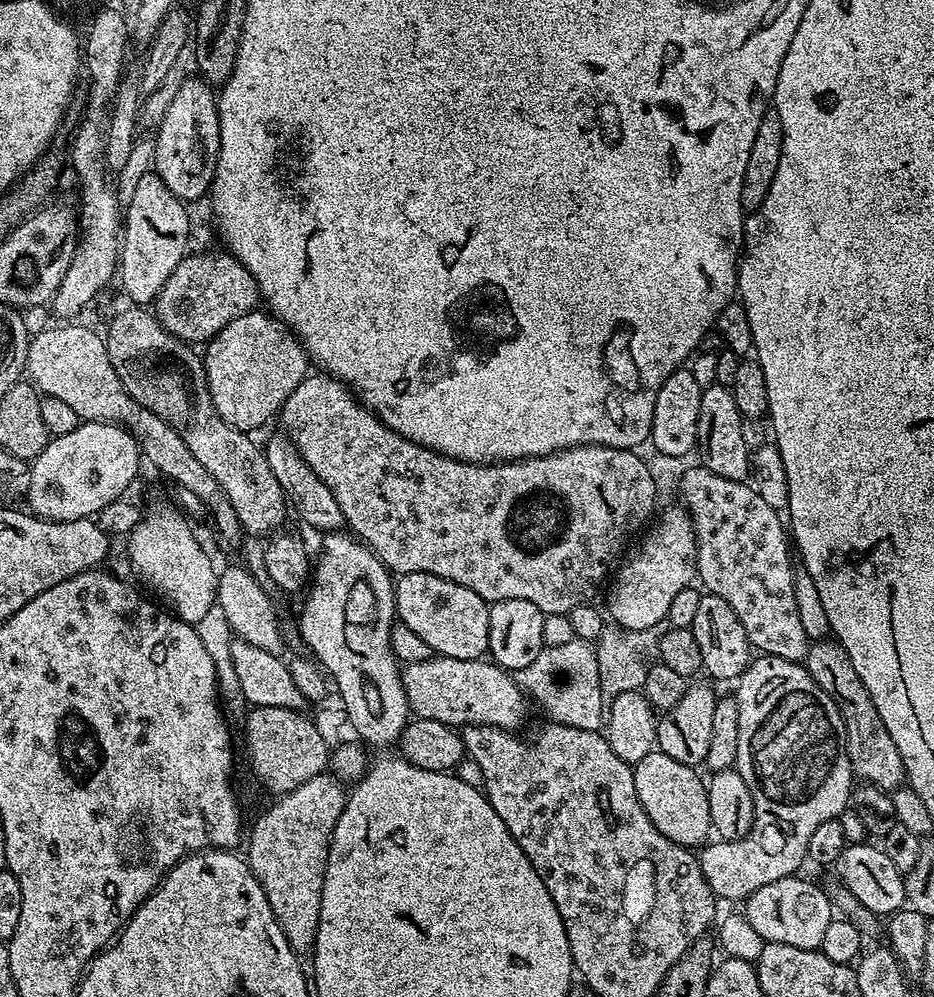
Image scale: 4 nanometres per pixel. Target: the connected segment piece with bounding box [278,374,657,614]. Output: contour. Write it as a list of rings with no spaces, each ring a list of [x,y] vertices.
[[[310,374],[305,380],[298,382],[298,386],[294,386],[294,394],[286,398],[284,407],[280,409],[278,420],[284,423],[283,431],[304,455],[310,470],[314,470],[314,474],[318,474],[322,482],[326,482],[334,489],[338,506],[342,506],[345,525],[371,548],[373,554],[388,567],[389,572],[434,574],[438,578],[458,582],[458,586],[466,586],[466,590],[474,590],[474,594],[489,602],[522,598],[534,602],[534,606],[538,606],[538,610],[542,610],[545,614],[567,614],[574,610],[574,606],[589,603],[593,599],[596,587],[603,582],[604,575],[608,572],[608,563],[623,550],[628,536],[634,535],[636,531],[639,533],[657,511],[656,480],[652,477],[647,462],[639,456],[641,454],[639,451],[607,448],[601,444],[583,444],[580,448],[564,448],[561,452],[552,452],[549,456],[532,456],[529,460],[467,464],[464,460],[443,456],[441,452],[435,452],[412,440],[402,438],[402,434],[390,430],[390,426],[386,426],[369,408],[364,407],[347,384],[327,374]]]

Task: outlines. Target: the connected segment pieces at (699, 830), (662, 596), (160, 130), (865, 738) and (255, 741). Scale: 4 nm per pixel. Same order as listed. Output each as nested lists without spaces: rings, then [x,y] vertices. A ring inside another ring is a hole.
[[[659,750],[646,754],[646,758],[638,761],[632,770],[638,798],[650,822],[654,822],[666,838],[685,846],[703,845],[707,841],[704,839],[713,835],[708,790],[702,776],[700,780],[696,772],[699,771],[693,765],[674,762],[674,758]]]
[[[675,507],[666,509],[664,513],[661,511],[660,521],[658,516],[655,523],[643,533],[644,541],[617,570],[616,581],[608,592],[607,615],[611,619],[613,616],[616,619],[613,621],[619,627],[627,628],[630,632],[647,633],[652,630],[648,628],[655,624],[663,625],[670,602],[677,596],[678,590],[689,587],[696,576],[696,532],[692,529],[692,519],[683,507]]]
[[[203,79],[184,80],[176,88],[168,109],[160,116],[160,125],[155,129],[154,139],[156,142],[156,155],[154,171],[156,175],[166,182],[170,194],[174,194],[179,200],[191,202],[200,200],[209,195],[216,169],[216,159],[220,149],[220,127],[218,126],[218,110],[216,109],[217,93],[213,85]]]
[[[834,638],[813,640],[809,643],[808,654],[802,661],[808,669],[810,678],[826,690],[826,694],[838,706],[838,714],[842,714],[842,722],[846,730],[846,754],[850,758],[853,777],[857,781],[873,784],[891,793],[905,783],[904,759],[898,754],[898,746],[894,746],[894,738],[890,738],[882,718],[878,715],[878,706],[874,706],[874,698],[870,698],[870,690],[866,690],[862,678],[858,678],[858,670],[854,670],[854,662],[850,662],[850,654]]]
[[[258,706],[247,709],[248,717],[244,720],[244,738],[248,746],[248,760],[252,763],[252,772],[260,779],[260,784],[272,794],[283,794],[298,790],[302,782],[310,782],[310,778],[321,775],[330,764],[330,747],[324,741],[320,728],[303,711],[282,706]]]

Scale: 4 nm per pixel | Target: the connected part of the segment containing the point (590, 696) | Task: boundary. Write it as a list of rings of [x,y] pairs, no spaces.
[[[574,639],[566,642],[566,646],[545,647],[530,666],[515,673],[515,678],[525,693],[552,715],[549,717],[555,723],[591,732],[600,732],[605,727],[606,697],[598,682],[596,649],[589,641]]]

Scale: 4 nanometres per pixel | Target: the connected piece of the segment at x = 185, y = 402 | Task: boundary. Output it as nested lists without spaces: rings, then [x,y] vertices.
[[[128,306],[125,312],[120,312],[108,324],[108,332],[103,337],[106,350],[110,354],[110,363],[122,382],[122,386],[146,410],[158,414],[171,428],[176,431],[178,438],[190,446],[190,454],[210,470],[216,479],[216,487],[222,493],[223,499],[234,506],[234,514],[238,514],[240,524],[245,533],[260,536],[263,532],[275,533],[284,524],[284,508],[286,512],[286,497],[282,486],[278,486],[278,478],[274,478],[274,470],[270,470],[270,462],[266,462],[264,449],[252,441],[253,437],[247,432],[240,432],[230,422],[226,422],[214,410],[212,399],[208,393],[208,384],[204,381],[204,362],[199,351],[195,352],[191,343],[172,336],[147,307]]]

